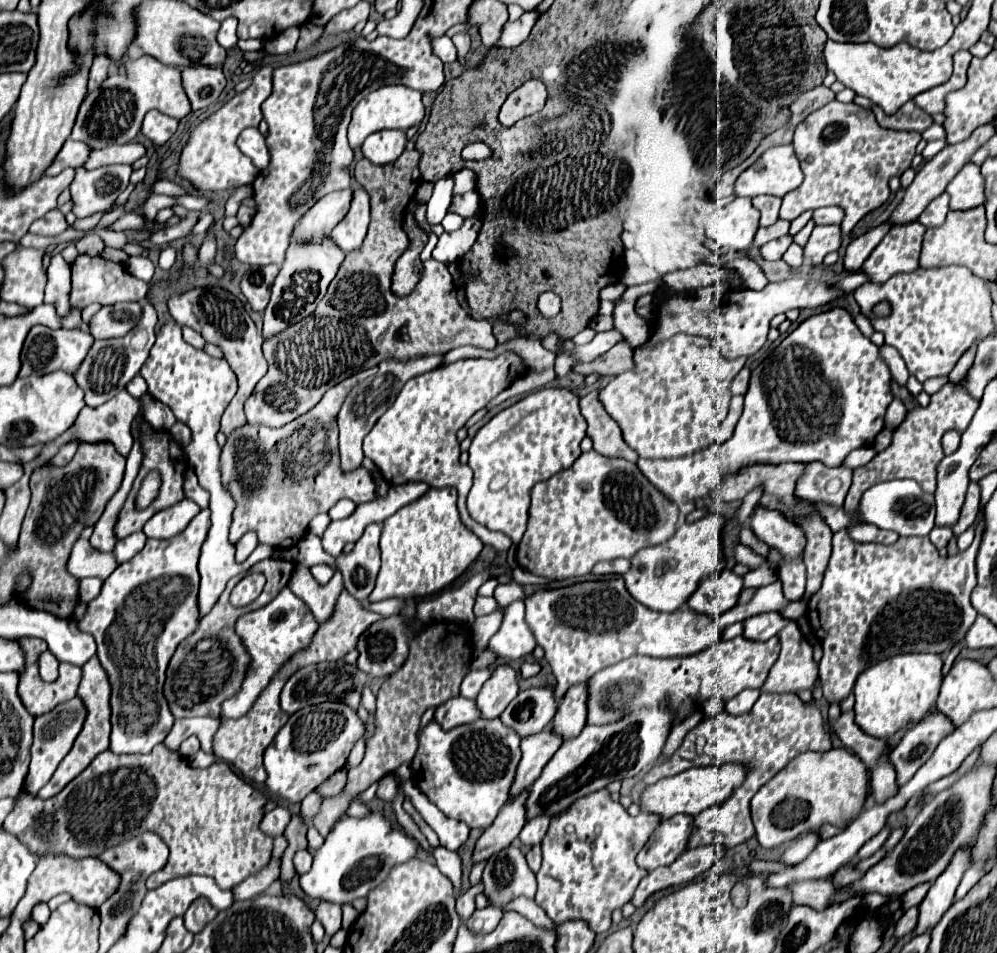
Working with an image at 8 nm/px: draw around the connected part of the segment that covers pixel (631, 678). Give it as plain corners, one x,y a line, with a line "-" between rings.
737,636
727,642
717,642
705,652
687,658
649,658
631,656
597,672
589,680
589,718
587,724
611,724
635,708
647,704
663,704
663,700
675,710
675,724
687,718
691,712
699,710
701,704
715,696
731,700
741,690
761,686
775,660
779,658
779,640
771,638
767,642
751,642

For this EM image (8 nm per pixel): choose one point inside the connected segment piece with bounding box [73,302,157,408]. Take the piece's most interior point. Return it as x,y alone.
110,364

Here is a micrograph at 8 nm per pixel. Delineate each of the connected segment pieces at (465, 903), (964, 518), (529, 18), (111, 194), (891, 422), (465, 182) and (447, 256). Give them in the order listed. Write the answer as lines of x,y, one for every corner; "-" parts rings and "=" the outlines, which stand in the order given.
479,882
479,884
475,884
475,886
471,886
465,894
461,894
461,896
457,896
456,899
456,912
459,915
461,920
467,920
471,914
473,914
473,910
475,910
475,896
477,894
482,893
484,890
483,882
=
971,482
969,484
969,490
967,490
967,498
965,498
965,504
961,508
961,514
959,514
959,520
955,522
953,526
953,534
959,536
961,532
965,532
977,518
977,512
979,512
979,496
981,496
981,488
979,484
=
535,10
525,12
519,20
509,22
507,26
503,26
503,32
501,32
501,36
499,36
495,46
497,48
515,48
521,42
525,42
529,32
531,32
531,28
533,28
533,24
535,24
535,20
537,20
537,16
539,16
539,12
535,12
=
103,166
97,170
77,168
75,180
69,186
73,208
77,218
87,218
95,212
109,212
117,196
127,188
131,166
=
893,400
893,404
887,408
887,416
885,416
885,428
889,430
895,430
907,416
907,408
903,406
901,400
=
463,168
463,170
459,170
457,174
453,174
453,178
455,178
455,194
461,194
461,192
469,192
469,190
473,190
475,188
475,172
473,170
469,170
469,168
=
477,212
477,216
465,218
463,226
455,232
443,232
439,236
437,246
433,248
431,256
443,264
451,264
451,262
459,262
475,244
477,234
481,228
481,216

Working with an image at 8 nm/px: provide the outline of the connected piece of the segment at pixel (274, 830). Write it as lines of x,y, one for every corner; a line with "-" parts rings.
277,806
273,812
265,814
265,818
261,822
261,830
267,832
267,834
271,834
271,836
279,836
279,834
285,832
289,820
291,820
291,812
287,808

